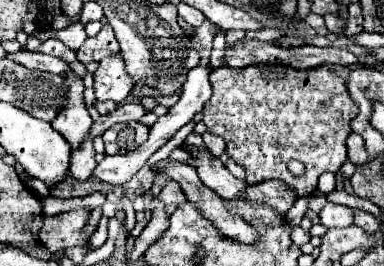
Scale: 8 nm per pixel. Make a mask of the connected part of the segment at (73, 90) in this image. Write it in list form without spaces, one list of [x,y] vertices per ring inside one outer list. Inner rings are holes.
[[[73,70],[63,74],[63,78],[67,90],[67,104],[59,110],[51,126],[71,144],[71,148],[77,148],[83,142],[83,138],[87,138],[87,130],[91,128],[93,120],[85,108],[83,80]]]

